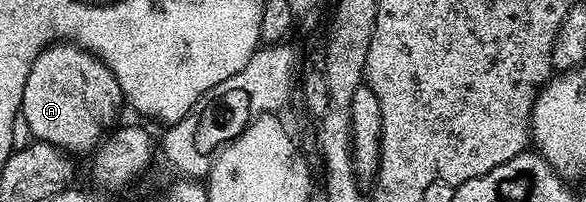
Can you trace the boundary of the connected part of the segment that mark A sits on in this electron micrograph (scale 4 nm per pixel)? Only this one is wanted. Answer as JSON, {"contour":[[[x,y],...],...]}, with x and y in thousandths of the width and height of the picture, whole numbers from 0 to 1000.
{"contour":[[[99,203],[60,282],[53,361],[46,361],[46,421],[39,421],[32,569],[56,644],[58,693],[85,708],[116,757],[157,752],[201,604],[206,530],[203,401],[177,302],[128,213]]]}

